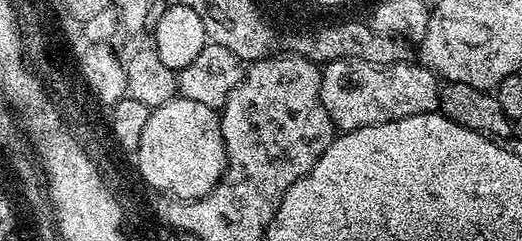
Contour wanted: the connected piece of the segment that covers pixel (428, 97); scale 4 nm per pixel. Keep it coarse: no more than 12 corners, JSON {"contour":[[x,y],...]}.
{"contour":[[337,59],[320,101],[342,133],[439,110],[414,61]]}

